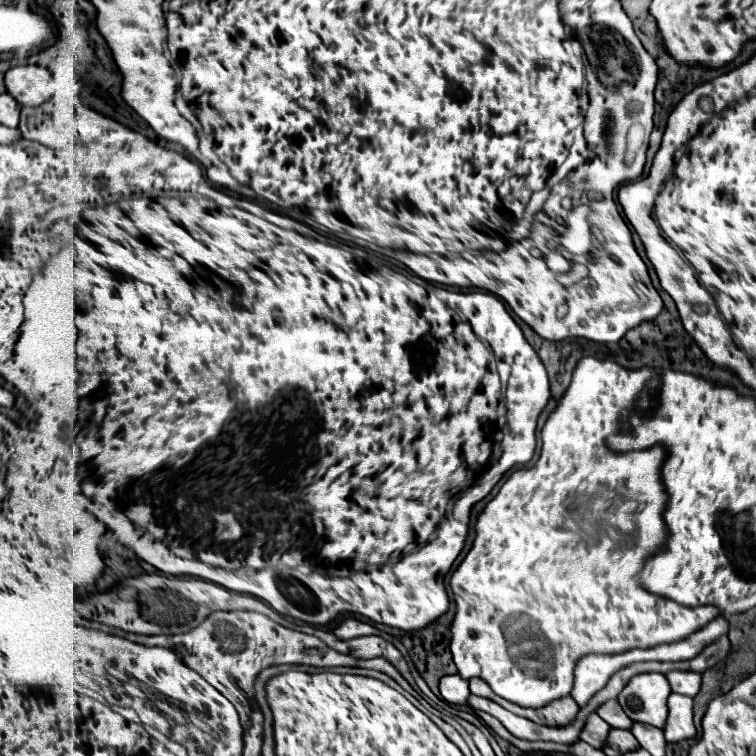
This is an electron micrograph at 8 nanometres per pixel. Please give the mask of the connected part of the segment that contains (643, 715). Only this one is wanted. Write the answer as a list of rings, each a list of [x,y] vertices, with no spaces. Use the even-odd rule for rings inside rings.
[[[660,673],[634,675],[618,693],[618,703],[632,721],[662,727],[670,685]]]

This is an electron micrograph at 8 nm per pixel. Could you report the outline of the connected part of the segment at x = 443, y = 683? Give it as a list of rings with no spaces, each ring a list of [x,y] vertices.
[[[446,675],[440,679],[440,695],[452,705],[464,705],[470,695],[468,681],[460,675]]]

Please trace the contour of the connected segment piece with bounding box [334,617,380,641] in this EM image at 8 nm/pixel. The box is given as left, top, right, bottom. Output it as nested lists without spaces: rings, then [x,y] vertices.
[[[344,619],[340,623],[340,627],[334,629],[334,635],[342,641],[348,641],[348,639],[356,639],[356,637],[364,637],[364,635],[380,635],[380,631],[370,625],[370,623],[364,623],[364,621],[358,621],[358,619]]]

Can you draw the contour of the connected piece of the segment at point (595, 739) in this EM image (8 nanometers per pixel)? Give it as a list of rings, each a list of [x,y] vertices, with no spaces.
[[[590,713],[586,717],[586,725],[580,731],[580,741],[592,745],[592,747],[602,747],[604,745],[604,737],[608,735],[608,725],[604,725],[604,721],[600,721],[600,717],[596,717],[596,713]]]

